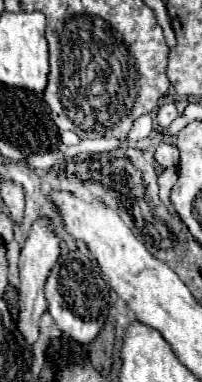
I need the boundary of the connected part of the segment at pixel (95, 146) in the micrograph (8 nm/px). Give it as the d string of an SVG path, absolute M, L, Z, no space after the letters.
M101 137L100 139L82 140L78 145L71 146L67 149L67 157L74 157L79 153L102 153L114 150L119 147L124 141L116 139L116 137L106 138Z

